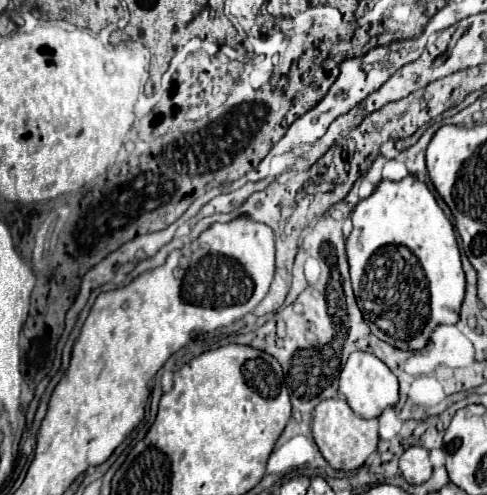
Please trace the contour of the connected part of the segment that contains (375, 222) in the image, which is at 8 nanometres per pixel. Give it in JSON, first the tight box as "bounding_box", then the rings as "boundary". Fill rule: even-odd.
{"bounding_box":[346,175,466,351],"boundary":[[[414,175],[402,181],[382,179],[374,193],[362,199],[352,211],[352,233],[346,241],[346,253],[350,263],[350,277],[354,295],[370,331],[404,351],[422,349],[430,337],[430,329],[438,323],[456,323],[460,303],[464,297],[466,277],[460,263],[460,251],[454,235],[454,227],[436,203],[432,191]]]}

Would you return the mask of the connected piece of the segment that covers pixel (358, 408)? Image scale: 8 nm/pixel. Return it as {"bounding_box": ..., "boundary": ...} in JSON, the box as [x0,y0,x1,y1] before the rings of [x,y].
{"bounding_box":[340,351,398,419],"boundary":[[[354,351],[340,373],[340,389],[346,403],[352,407],[352,411],[364,419],[378,417],[386,407],[396,405],[398,401],[398,379],[396,375],[372,353],[366,351]]]}

